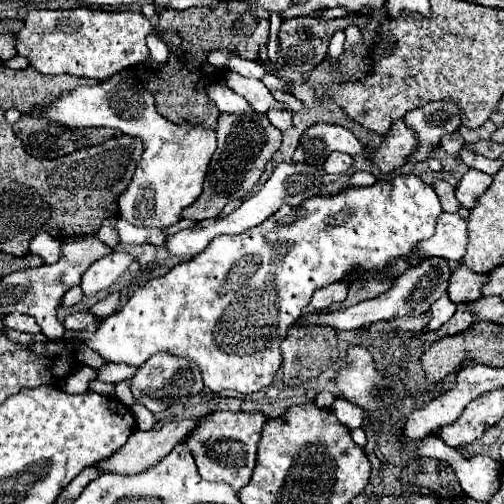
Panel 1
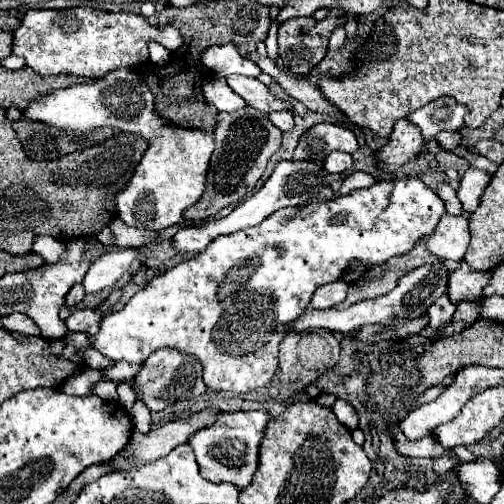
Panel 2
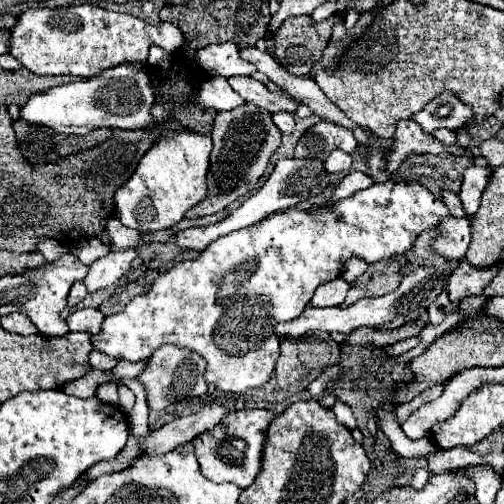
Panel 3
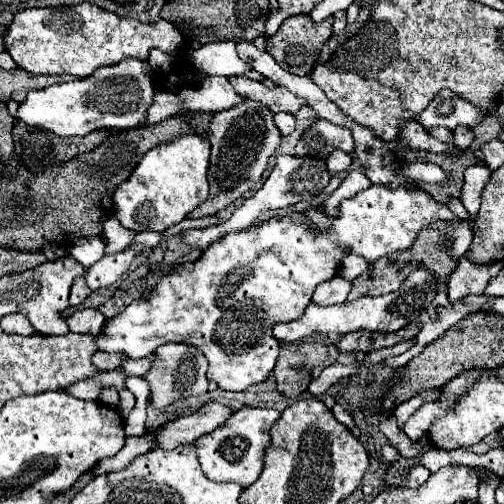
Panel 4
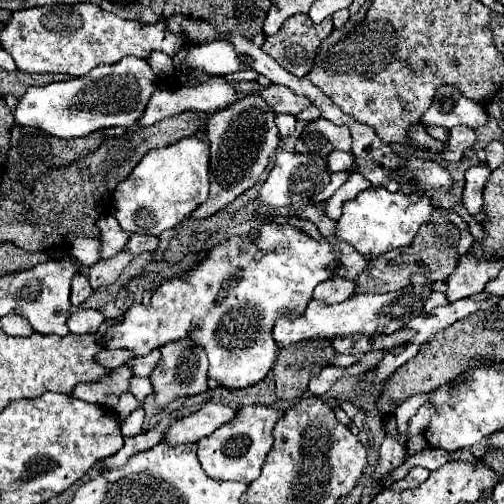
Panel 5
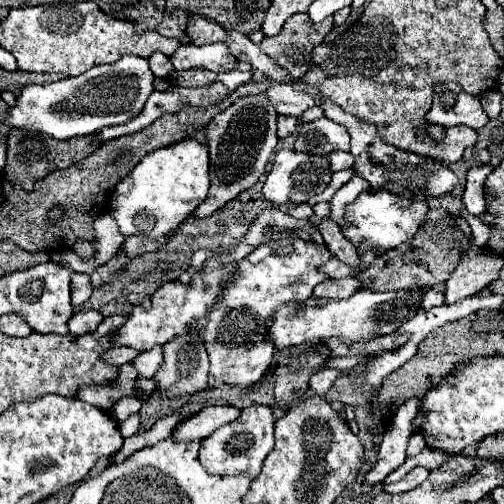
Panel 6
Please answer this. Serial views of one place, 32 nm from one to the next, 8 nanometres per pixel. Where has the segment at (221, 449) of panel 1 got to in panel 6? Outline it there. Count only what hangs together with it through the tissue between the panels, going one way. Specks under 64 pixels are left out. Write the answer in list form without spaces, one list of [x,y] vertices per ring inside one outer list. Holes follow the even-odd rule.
[[[250,406],[242,410],[242,416],[238,420],[218,428],[212,436],[204,438],[200,448],[200,462],[210,474],[220,476],[248,474],[256,478],[260,474],[264,458],[272,448],[274,448],[274,418],[270,406]]]

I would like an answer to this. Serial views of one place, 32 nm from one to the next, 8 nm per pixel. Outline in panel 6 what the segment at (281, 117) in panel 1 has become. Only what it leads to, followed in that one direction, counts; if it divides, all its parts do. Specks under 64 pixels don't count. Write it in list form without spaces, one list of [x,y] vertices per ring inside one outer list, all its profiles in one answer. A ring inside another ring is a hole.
[[[280,116],[278,118],[278,138],[286,138],[286,136],[294,134],[296,132],[296,124],[298,124],[298,118]]]

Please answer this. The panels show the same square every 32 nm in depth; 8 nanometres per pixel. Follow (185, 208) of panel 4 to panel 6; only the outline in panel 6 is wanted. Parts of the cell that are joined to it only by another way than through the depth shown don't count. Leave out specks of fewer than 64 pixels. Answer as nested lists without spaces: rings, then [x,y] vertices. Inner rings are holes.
[[[192,138],[176,142],[166,148],[152,150],[124,180],[120,180],[118,188],[112,194],[112,216],[116,218],[118,232],[122,236],[146,236],[148,240],[160,240],[166,234],[172,234],[208,196],[208,148]]]

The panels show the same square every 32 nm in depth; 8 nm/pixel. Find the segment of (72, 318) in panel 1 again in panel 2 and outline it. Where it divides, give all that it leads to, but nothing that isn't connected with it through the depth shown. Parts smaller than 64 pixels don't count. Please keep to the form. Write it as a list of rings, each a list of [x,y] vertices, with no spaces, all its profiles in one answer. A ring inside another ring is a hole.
[[[74,310],[68,318],[66,318],[66,326],[70,332],[86,332],[86,334],[96,334],[100,330],[100,320],[102,320],[102,312],[98,310]]]

